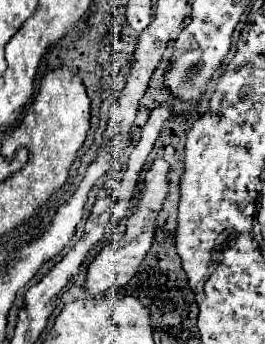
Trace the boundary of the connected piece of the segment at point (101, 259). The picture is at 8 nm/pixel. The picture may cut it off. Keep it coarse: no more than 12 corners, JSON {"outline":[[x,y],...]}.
{"outline":[[156,159],[124,237],[88,267],[86,291],[124,287],[148,255],[168,197],[170,163]]}

